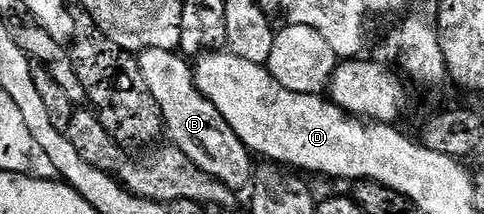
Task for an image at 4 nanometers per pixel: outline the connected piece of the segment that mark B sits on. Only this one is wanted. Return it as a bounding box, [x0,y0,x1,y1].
[139,48,255,192]

